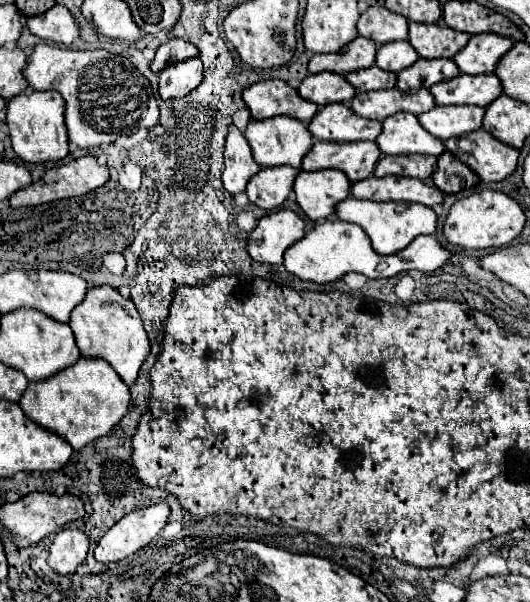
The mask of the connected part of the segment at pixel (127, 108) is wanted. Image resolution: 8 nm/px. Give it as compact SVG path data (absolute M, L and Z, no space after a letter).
M41 42L41 44L37 44L37 46L33 48L33 52L29 54L27 66L25 66L23 70L25 70L25 72L23 72L23 74L25 74L23 78L29 82L29 86L31 86L33 90L57 90L59 94L63 94L63 98L65 98L65 124L67 124L67 134L69 134L69 140L71 140L73 144L77 144L79 148L97 148L97 146L103 146L103 144L113 144L119 136L137 132L139 128L149 130L149 128L153 128L153 126L159 122L159 108L157 108L155 98L153 98L149 80L147 80L129 60L125 60L123 56L111 54L111 52L107 52L107 50L85 50L85 52L81 52L81 50L63 50L63 48L55 48L55 46L49 46L49 44L43 44L43 42Z

